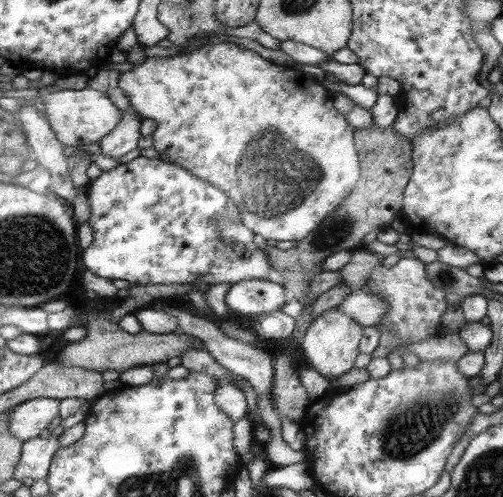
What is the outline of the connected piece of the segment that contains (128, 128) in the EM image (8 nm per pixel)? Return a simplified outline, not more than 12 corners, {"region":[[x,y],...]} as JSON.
{"region":[[130,110],[98,141],[117,159],[136,148],[141,120]]}

